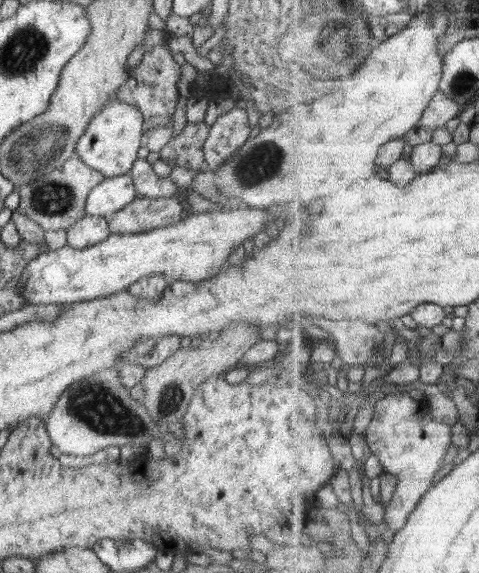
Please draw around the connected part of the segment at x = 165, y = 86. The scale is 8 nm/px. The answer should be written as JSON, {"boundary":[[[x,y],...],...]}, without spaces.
{"boundary":[[[164,44],[152,46],[144,52],[141,63],[135,68],[129,68],[128,80],[118,88],[115,96],[127,104],[136,106],[144,116],[144,132],[155,126],[173,121],[173,113],[178,101],[177,82],[181,78],[181,66],[175,63],[173,54]]]}

